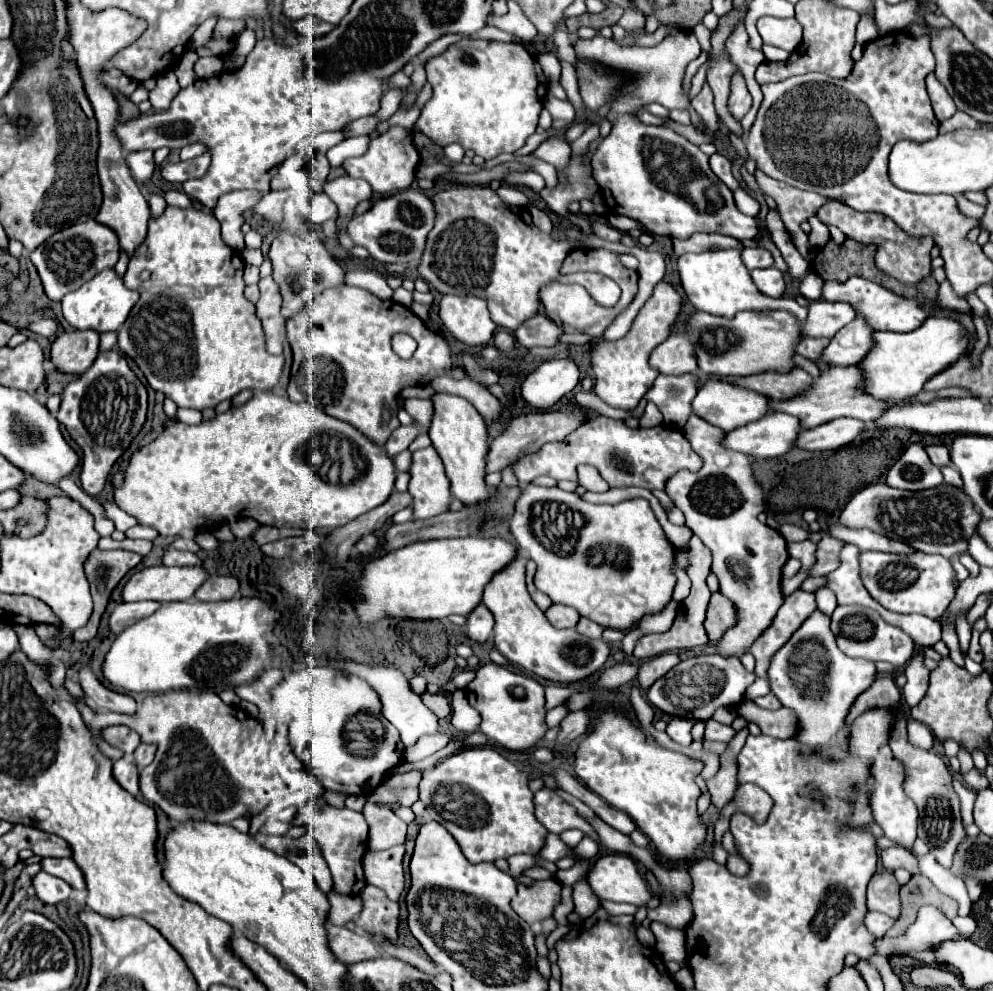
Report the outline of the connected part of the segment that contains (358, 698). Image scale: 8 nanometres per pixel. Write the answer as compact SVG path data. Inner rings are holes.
M314 666L290 672L270 694L280 720L288 726L292 752L326 790L368 796L404 760L396 728L380 714L376 692L358 676Z

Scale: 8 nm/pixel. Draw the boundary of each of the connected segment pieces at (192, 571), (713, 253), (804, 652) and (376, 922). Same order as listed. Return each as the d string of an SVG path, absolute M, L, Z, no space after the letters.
M152 566L136 572L122 588L122 602L184 602L190 600L196 588L206 580L206 570L202 568L166 568Z
M706 250L700 254L684 254L678 258L680 280L686 290L688 300L696 310L710 312L722 318L732 318L740 310L788 310L800 322L806 320L808 310L798 306L794 298L768 298L756 290L756 284L750 278L750 272L742 264L740 250Z
M818 610L792 634L792 638L772 656L768 682L780 704L790 708L796 716L796 740L802 746L798 754L814 750L824 760L844 760L850 756L850 726L846 716L860 692L872 686L876 672L872 662L854 660L838 650L834 634L830 632L830 618Z
M366 886L360 892L364 910L356 918L356 928L370 936L382 936L386 940L396 940L398 928L398 902L392 902L384 890L376 886Z

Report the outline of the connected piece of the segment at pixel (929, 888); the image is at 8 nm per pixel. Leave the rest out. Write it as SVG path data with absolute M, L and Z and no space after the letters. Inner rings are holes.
M912 876L908 884L900 888L900 904L902 904L902 914L894 922L894 926L886 932L886 936L900 936L904 930L916 920L916 912L920 906L934 904L940 910L948 910L950 914L956 914L956 900L948 898L946 894L940 894L936 886L926 878L926 876Z

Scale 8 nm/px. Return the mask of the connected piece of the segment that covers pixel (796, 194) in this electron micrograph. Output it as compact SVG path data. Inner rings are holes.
M756 170L754 176L756 176L756 182L760 184L762 192L768 194L778 204L782 222L784 222L786 230L790 232L796 250L802 254L804 260L810 262L816 254L814 254L814 248L812 248L808 236L800 230L800 224L806 222L810 216L816 216L816 210L820 210L818 206L822 206L824 202L832 202L832 200L824 198L816 192L798 190L794 186L788 186L786 182L768 178L760 170Z

